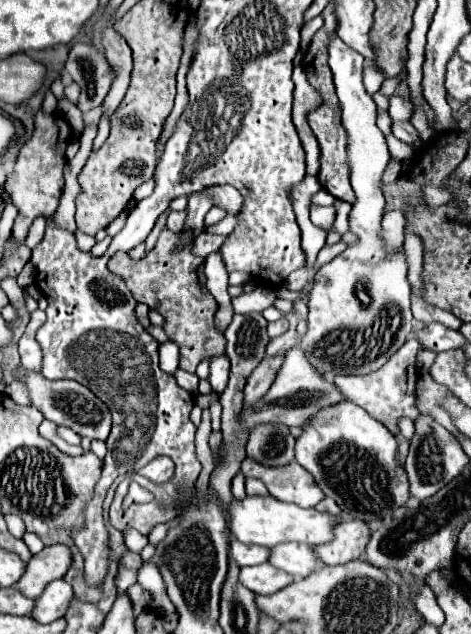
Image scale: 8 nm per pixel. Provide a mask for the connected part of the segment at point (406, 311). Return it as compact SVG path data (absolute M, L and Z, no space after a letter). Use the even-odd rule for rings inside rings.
M336 36L330 40L328 52L328 66L334 74L336 94L342 104L342 122L348 130L350 180L358 198L350 212L350 232L358 236L358 244L348 246L340 256L318 270L308 298L310 312L306 334L300 340L298 336L294 336L294 340L274 338L270 340L266 354L284 356L286 350L298 346L304 350L308 362L322 374L368 374L384 366L412 332L414 318L410 312L410 284L406 278L408 266L404 250L388 260L386 246L380 240L380 220L384 212L380 176L390 160L390 152L376 126L376 104L362 86L364 58ZM384 314L388 314L388 334ZM312 316L316 320L310 320Z

